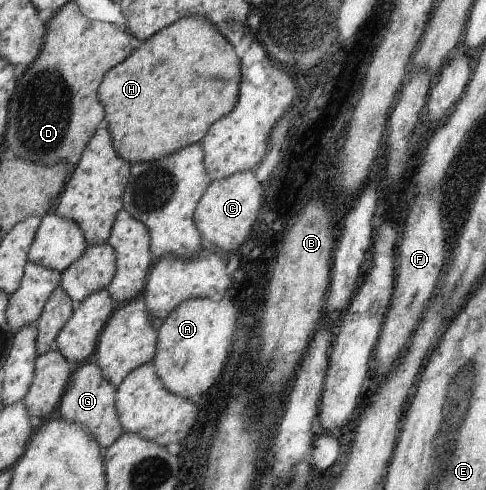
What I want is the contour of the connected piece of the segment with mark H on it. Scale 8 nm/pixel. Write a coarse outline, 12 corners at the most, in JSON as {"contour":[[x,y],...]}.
{"contour":[[205,18],[101,83],[133,165],[199,143],[236,105],[239,59]]}

